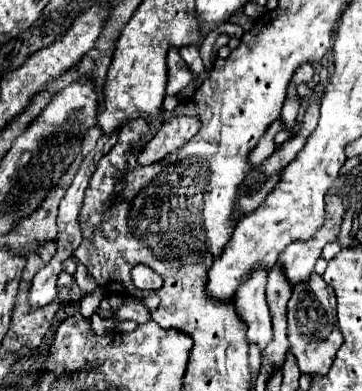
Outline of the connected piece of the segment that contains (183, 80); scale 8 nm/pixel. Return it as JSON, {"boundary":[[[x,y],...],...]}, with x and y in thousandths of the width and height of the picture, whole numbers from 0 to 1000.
{"boundary":[[[486,123],[464,128],[464,225],[459,240],[464,246],[486,246],[503,225],[514,225],[530,210],[530,189],[519,179],[519,169],[508,164],[508,153],[497,148]]]}

